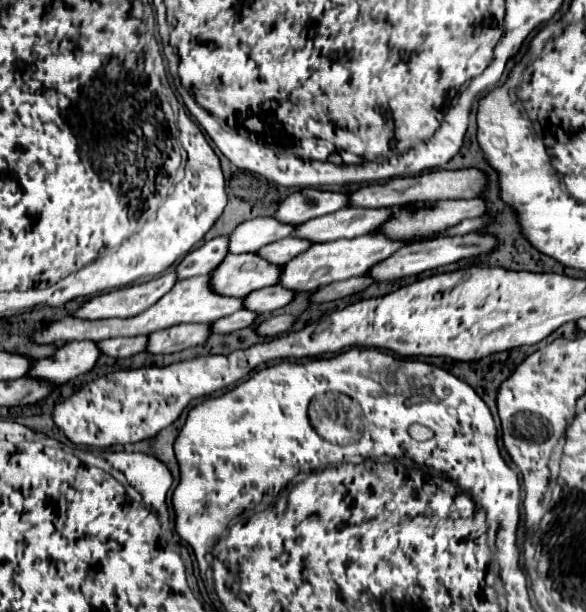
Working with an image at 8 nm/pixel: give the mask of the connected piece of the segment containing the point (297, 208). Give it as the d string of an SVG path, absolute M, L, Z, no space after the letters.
M302 189L282 201L280 209L276 211L276 219L300 225L300 223L306 223L308 219L334 213L334 211L344 209L348 205L350 205L350 199L346 193Z

